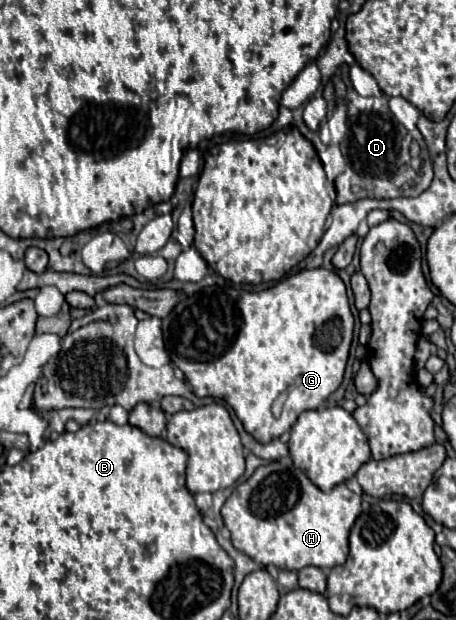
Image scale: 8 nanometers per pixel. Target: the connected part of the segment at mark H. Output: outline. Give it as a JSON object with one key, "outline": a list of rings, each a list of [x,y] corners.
{"outline":[[[283,459],[257,467],[257,471],[245,483],[237,485],[231,497],[225,501],[221,515],[225,527],[231,531],[233,545],[243,553],[249,553],[249,557],[261,565],[275,565],[289,571],[299,571],[309,565],[331,569],[343,565],[349,555],[349,531],[362,512],[362,501],[362,495],[349,491],[345,483],[335,485],[329,493],[321,491],[301,469],[293,467],[289,459]]]}

